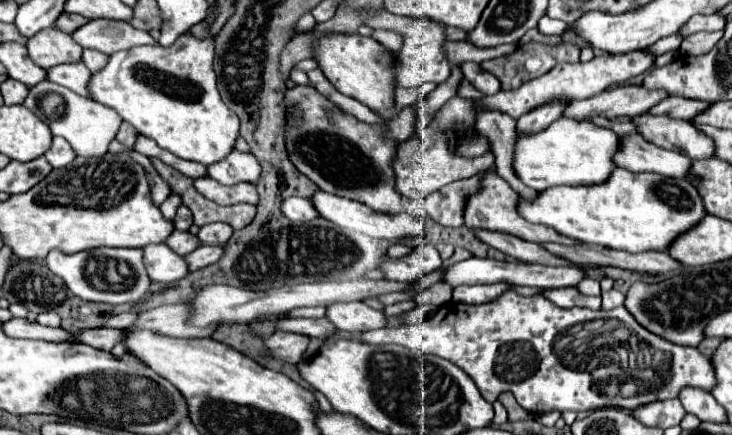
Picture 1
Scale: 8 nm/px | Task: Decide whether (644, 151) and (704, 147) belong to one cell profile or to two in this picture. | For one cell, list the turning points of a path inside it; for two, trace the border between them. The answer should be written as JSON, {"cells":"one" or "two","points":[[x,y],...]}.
{"cells":"two","points":[[639,134],[652,144],[666,150],[680,151],[693,161]]}

